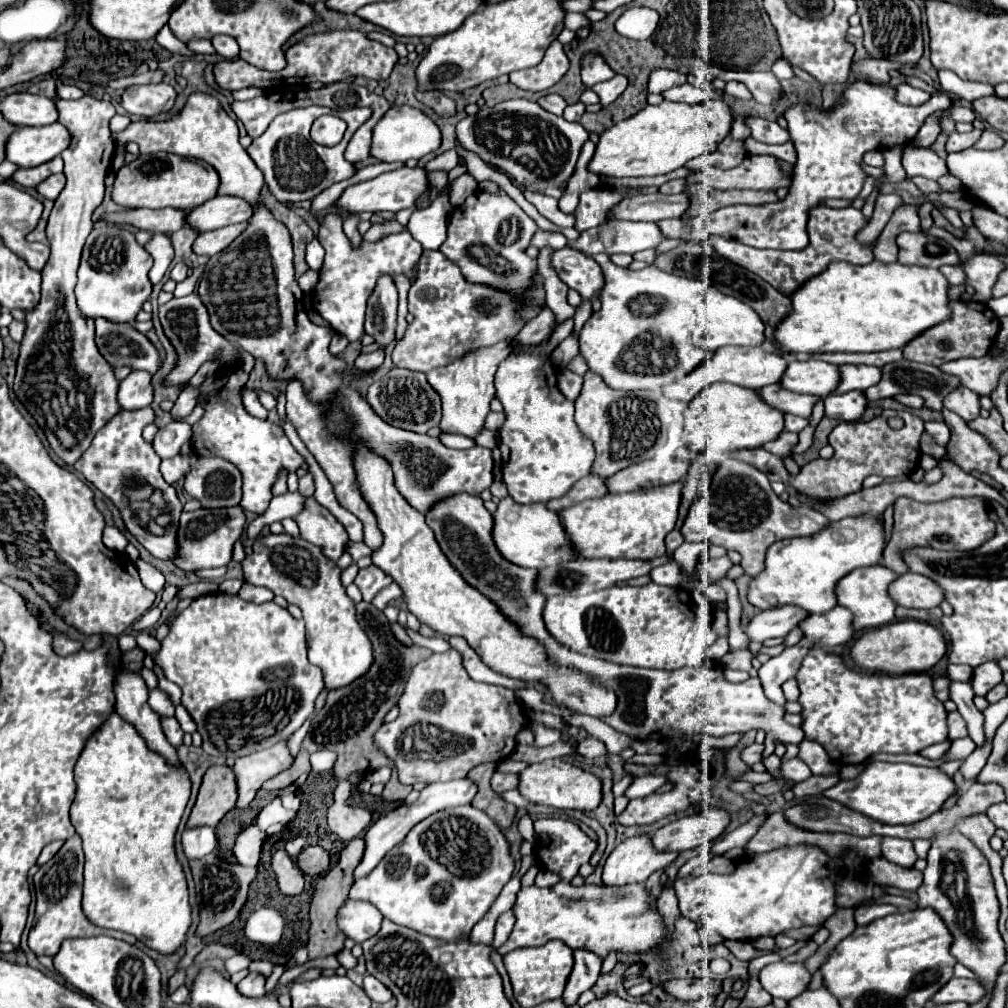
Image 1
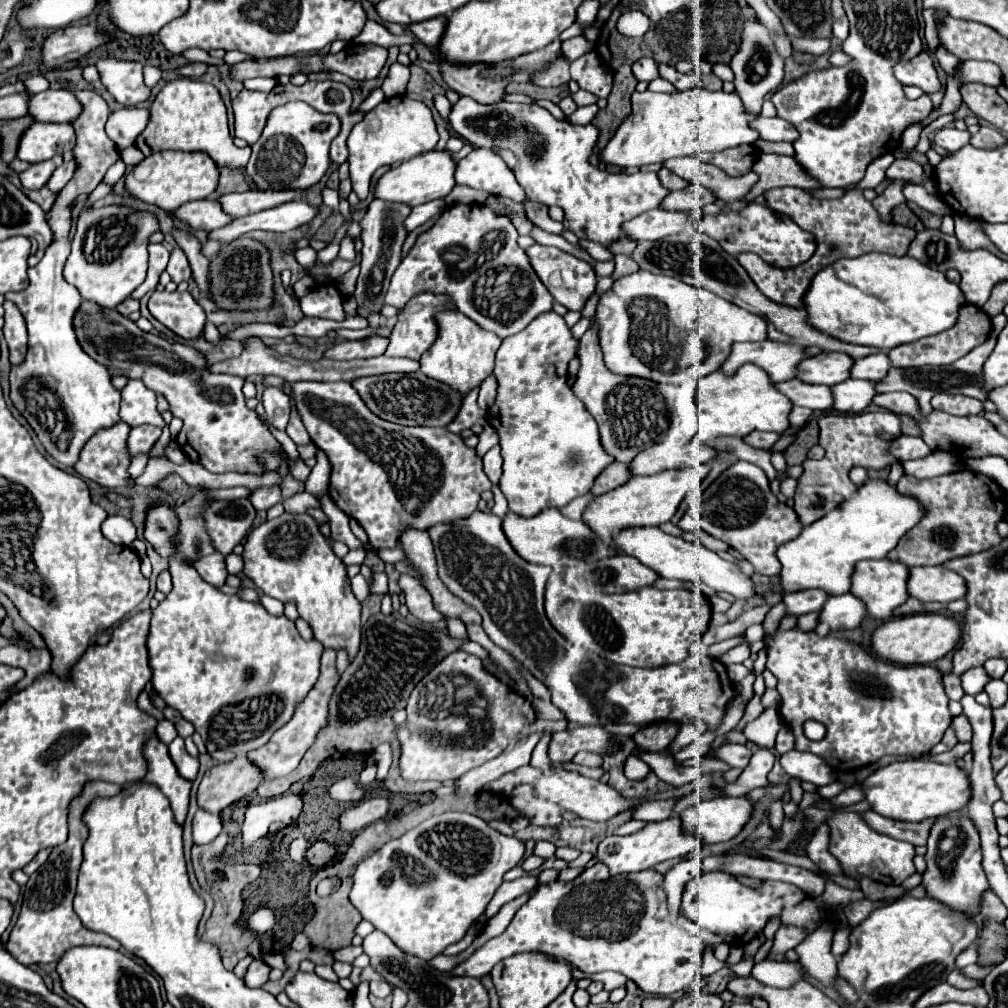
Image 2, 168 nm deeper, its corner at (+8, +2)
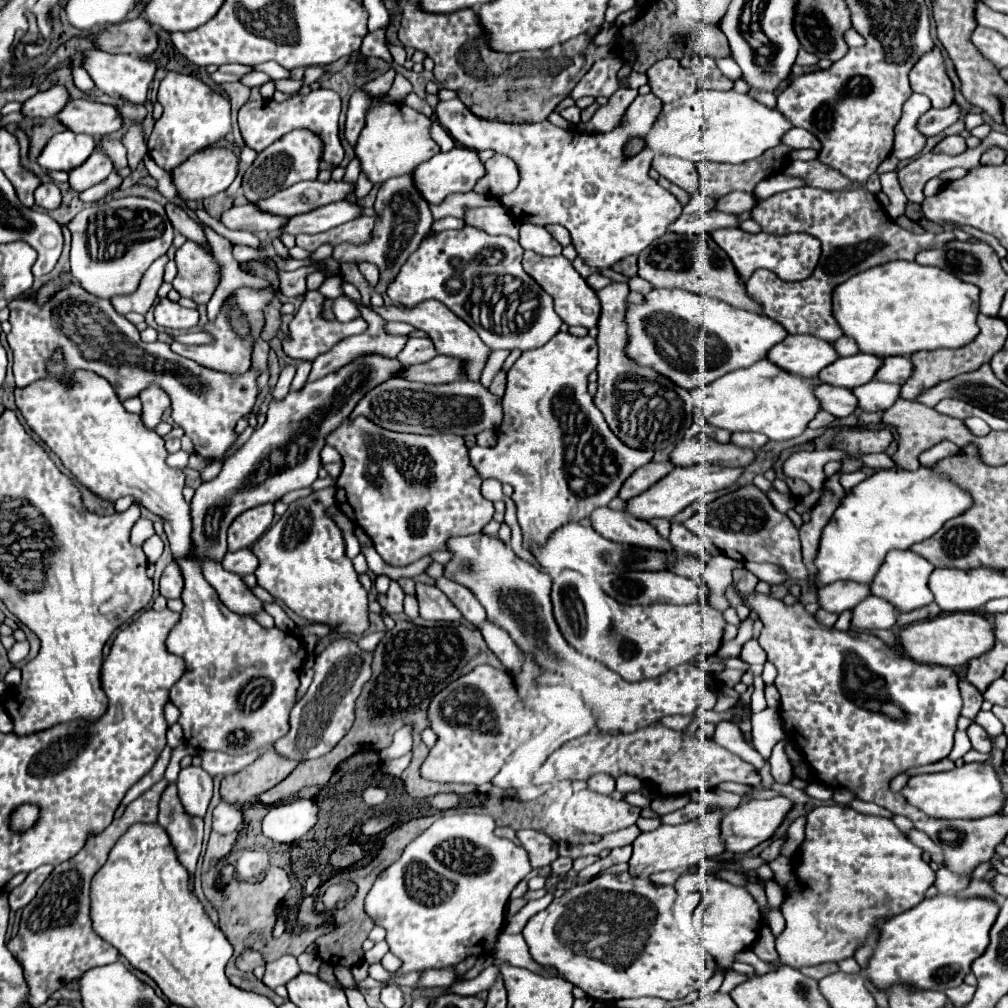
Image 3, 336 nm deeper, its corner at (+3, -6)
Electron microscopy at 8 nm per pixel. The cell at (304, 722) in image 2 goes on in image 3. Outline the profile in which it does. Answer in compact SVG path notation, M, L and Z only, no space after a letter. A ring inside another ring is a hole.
M338 638L328 644L314 664L314 680L306 696L290 712L290 730L274 744L274 750L290 760L310 760L328 754L352 728L354 704L362 692L362 686L372 676L372 652L358 648L350 638Z

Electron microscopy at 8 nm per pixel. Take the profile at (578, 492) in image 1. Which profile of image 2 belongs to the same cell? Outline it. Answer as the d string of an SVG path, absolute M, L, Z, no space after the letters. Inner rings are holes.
M609 464L597 478L595 478L595 484L591 486L591 494L593 496L599 496L599 494L605 494L617 486L621 486L623 482L629 480L629 474L627 474L627 464Z

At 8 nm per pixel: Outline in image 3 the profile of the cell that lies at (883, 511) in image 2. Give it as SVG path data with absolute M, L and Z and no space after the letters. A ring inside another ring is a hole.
M918 466L918 470L876 470L870 478L844 494L832 520L824 528L816 566L818 584L854 580L870 584L890 550L906 550L936 534L944 522L964 514L972 506L970 492L956 486L946 474Z

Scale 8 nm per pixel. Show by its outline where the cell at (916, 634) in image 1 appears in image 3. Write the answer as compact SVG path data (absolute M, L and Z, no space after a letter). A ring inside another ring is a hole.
M952 612L946 616L938 616L934 620L918 622L900 630L900 642L906 656L922 664L940 664L940 666L964 666L976 656L992 650L992 618L976 612Z

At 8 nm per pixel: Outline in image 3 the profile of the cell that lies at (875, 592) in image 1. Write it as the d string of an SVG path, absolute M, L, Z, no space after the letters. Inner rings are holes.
M892 550L888 552L884 564L880 566L878 574L872 580L872 594L892 602L900 612L910 612L922 606L928 606L934 596L928 588L928 576L934 572L934 566L924 560L920 554L912 550Z

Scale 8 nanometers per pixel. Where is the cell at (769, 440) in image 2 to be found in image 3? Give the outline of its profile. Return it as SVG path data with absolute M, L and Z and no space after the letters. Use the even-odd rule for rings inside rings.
M734 432L732 438L730 438L730 442L736 444L736 446L748 446L748 448L760 450L768 442L768 438L760 436L758 432Z

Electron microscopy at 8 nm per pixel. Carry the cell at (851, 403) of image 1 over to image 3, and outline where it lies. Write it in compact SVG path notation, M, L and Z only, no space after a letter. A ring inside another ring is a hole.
M872 380L868 384L854 388L854 394L860 402L860 408L868 412L884 412L900 398L900 388L902 388L900 384L886 384Z

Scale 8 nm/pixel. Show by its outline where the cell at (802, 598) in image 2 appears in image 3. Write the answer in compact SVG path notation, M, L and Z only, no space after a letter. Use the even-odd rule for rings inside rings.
M848 580L848 582L836 582L824 588L818 588L818 602L828 612L840 614L844 610L854 608L868 594L870 594L870 584L856 584Z

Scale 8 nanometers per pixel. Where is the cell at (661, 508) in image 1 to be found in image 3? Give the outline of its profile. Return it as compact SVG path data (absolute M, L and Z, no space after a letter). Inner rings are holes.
M694 464L688 468L676 468L674 472L658 480L652 488L648 488L644 494L628 500L626 510L640 520L652 520L652 518L670 520L674 514L678 514L680 510L684 510L704 494L732 486L742 476L742 472L744 468L724 468L724 466L712 466L712 464Z

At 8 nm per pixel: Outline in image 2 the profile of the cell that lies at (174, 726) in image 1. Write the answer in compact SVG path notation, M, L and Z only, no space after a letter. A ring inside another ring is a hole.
M177 736L177 738L169 744L169 754L171 754L171 758L173 758L179 774L181 774L183 778L187 778L187 780L195 780L195 774L197 774L197 770L199 770L199 760L187 754L181 736Z

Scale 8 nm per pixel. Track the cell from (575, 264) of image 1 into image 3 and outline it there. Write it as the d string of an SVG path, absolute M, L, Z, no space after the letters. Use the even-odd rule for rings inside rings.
M526 250L522 256L522 266L528 276L532 276L554 300L554 310L562 318L564 324L568 326L584 326L584 328L594 328L600 318L600 300L596 292L584 282L584 278L574 270L574 266L564 258L564 256L540 256L532 250Z

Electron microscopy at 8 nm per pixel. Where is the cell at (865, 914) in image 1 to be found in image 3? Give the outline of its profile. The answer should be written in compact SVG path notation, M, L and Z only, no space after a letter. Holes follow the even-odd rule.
M980 864L972 875L972 881L966 889L959 892L957 896L959 898L970 898L970 896L982 896L982 898L992 898L996 900L998 896L992 892L990 883L984 879L986 874L990 870L990 864Z

